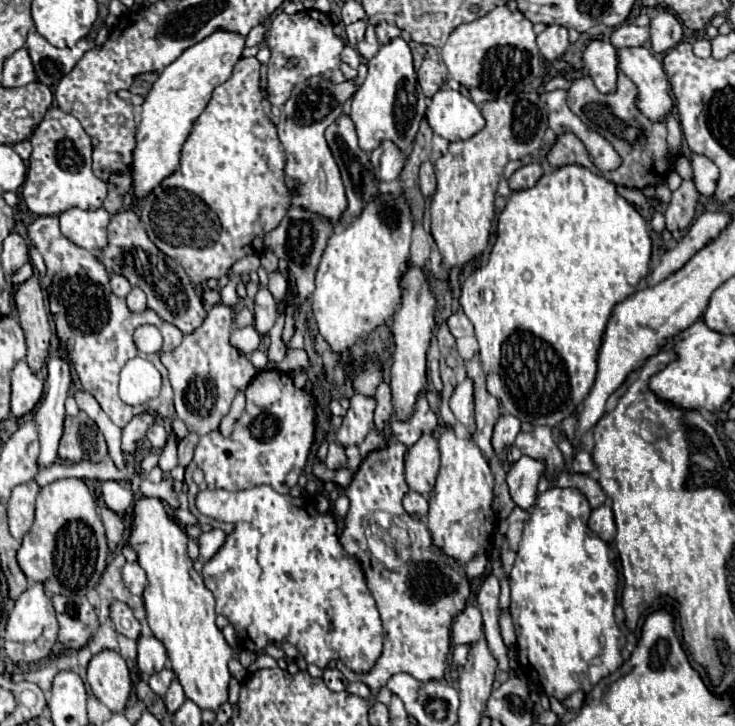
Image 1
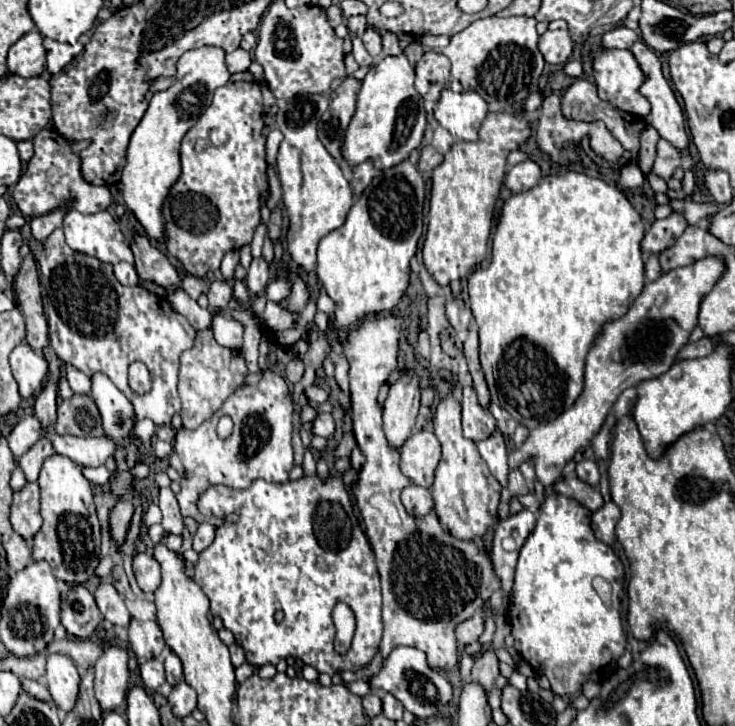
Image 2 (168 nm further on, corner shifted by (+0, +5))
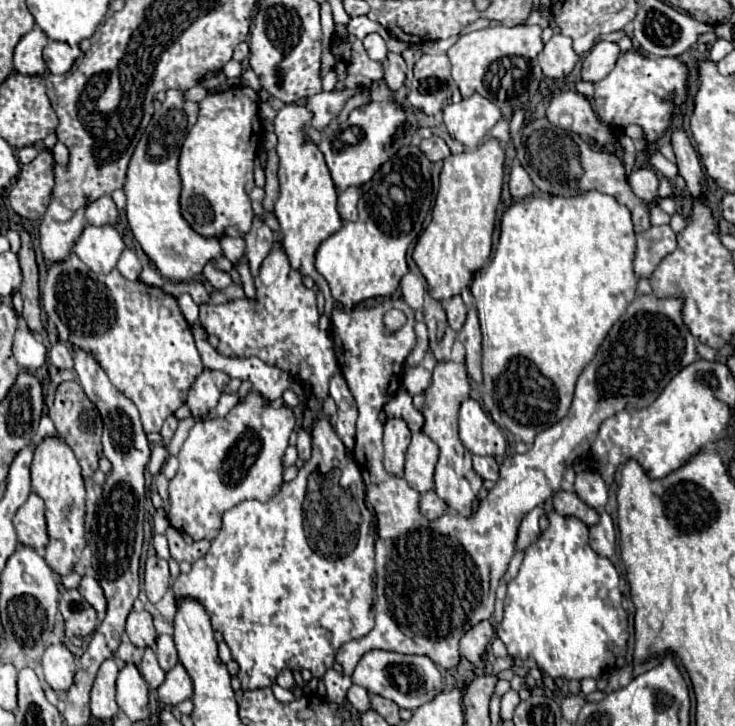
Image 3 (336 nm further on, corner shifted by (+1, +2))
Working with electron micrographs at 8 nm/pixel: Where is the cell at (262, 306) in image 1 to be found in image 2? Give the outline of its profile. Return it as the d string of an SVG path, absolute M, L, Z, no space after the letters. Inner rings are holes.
M252 259L252 265L248 269L246 277L246 287L252 295L264 295L266 285L270 281L270 267L266 265L264 259Z

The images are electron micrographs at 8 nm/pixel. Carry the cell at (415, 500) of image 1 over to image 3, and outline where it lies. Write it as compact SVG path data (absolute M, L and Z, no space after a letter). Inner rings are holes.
M429 490L423 494L421 498L421 514L429 520L435 520L435 518L441 518L445 516L449 510L445 506L445 502L435 494L435 490Z

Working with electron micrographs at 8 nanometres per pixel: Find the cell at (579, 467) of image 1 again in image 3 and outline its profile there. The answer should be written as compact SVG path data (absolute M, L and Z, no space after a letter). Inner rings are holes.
M583 470L575 478L577 496L591 508L601 508L607 504L607 486L595 470Z

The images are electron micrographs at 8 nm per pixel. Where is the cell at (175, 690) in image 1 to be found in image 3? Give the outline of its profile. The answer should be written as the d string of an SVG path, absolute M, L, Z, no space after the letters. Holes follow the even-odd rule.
M161 634L161 636L157 636L157 660L159 660L159 666L167 672L167 670L171 670L177 662L179 662L179 658L177 658L177 648L175 648L175 644L173 644L173 638L171 636L165 636L165 634Z

